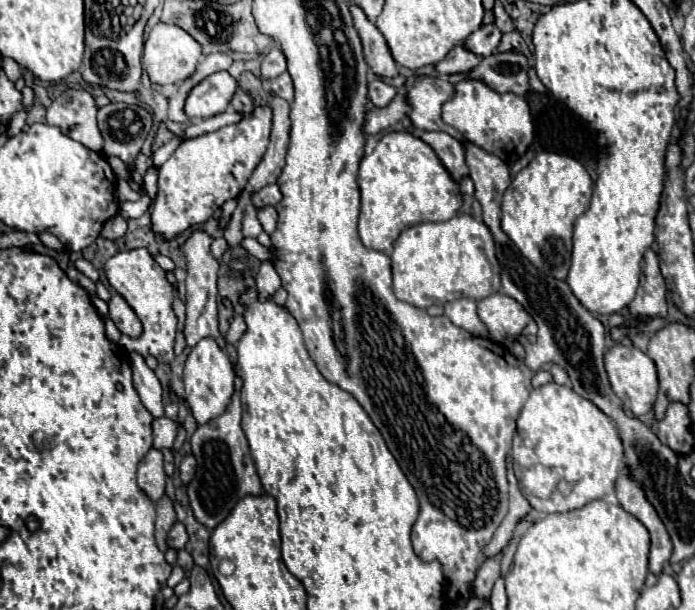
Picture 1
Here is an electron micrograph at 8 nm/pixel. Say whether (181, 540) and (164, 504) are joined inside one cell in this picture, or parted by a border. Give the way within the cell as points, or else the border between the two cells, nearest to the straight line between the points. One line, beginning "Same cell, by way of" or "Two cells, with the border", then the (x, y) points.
Two cells, with the border (168, 548), (167, 538), (169, 532), (171, 531), (171, 528), (173, 527), (173, 524), (175, 524), (176, 521)

